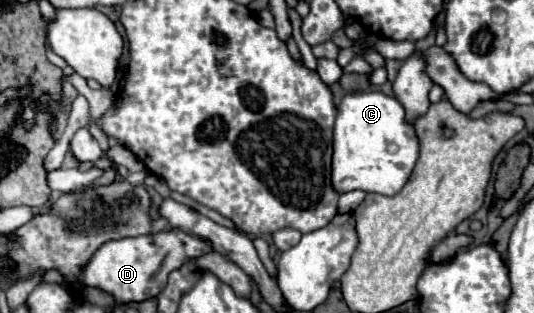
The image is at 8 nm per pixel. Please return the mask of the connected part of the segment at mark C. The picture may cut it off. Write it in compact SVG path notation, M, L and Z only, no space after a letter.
M383 92L345 94L335 118L331 182L337 192L365 190L385 196L397 194L419 158L419 138L407 122L403 106Z

